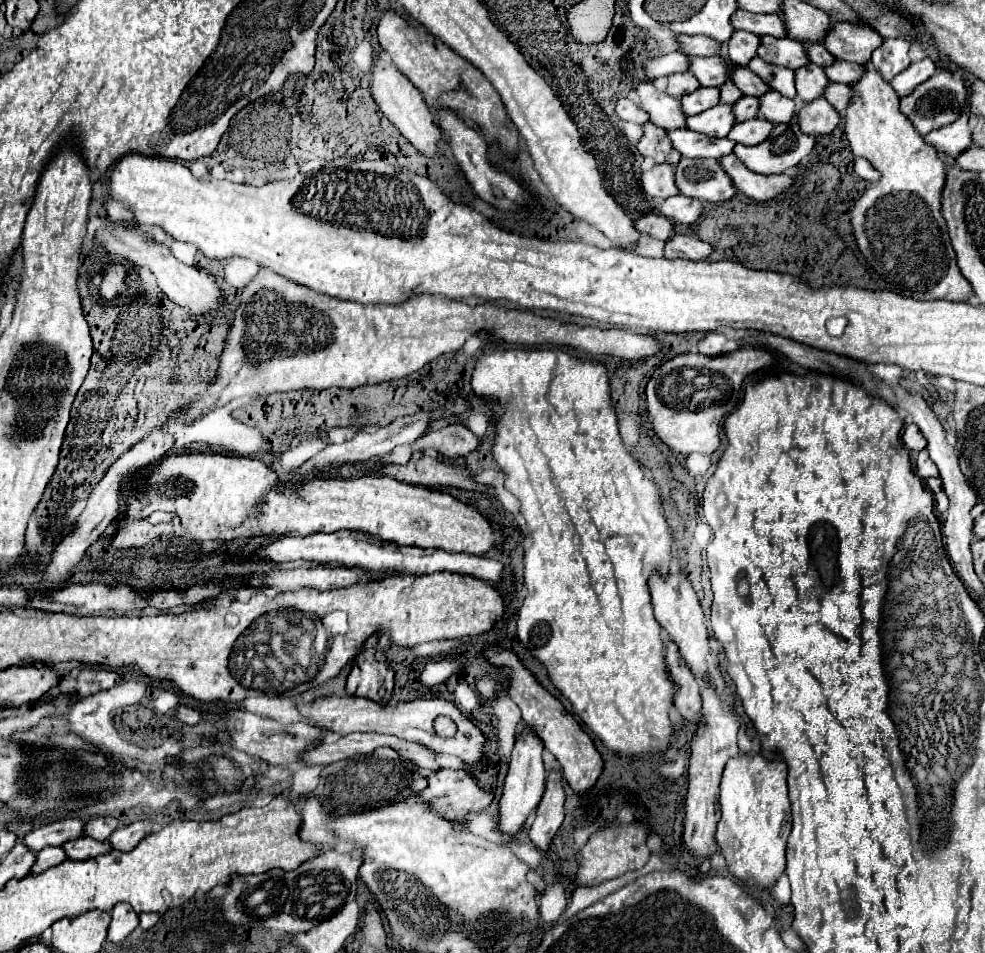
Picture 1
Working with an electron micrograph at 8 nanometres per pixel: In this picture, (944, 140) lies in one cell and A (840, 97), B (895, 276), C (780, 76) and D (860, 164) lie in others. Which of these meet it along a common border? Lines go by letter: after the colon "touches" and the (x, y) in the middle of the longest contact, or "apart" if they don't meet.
A: apart
B: touches (931, 144)
C: apart
D: apart

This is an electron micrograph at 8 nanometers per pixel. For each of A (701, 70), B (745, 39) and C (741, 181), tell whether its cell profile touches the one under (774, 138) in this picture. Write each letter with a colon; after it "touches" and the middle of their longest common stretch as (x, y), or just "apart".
A: apart
B: apart
C: touches (753, 170)

